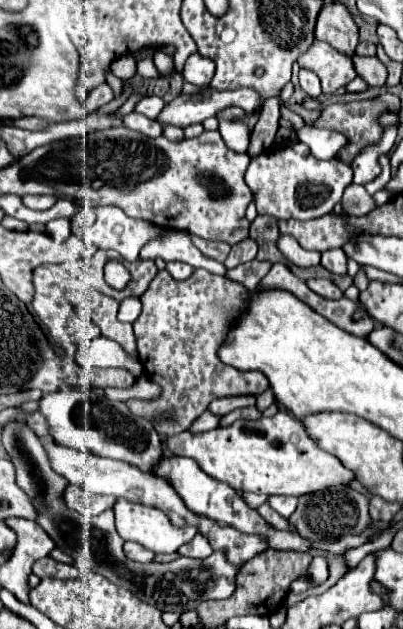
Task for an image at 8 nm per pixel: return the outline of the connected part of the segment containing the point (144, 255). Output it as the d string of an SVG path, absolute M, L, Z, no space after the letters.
M161 229L161 235L141 249L141 259L157 259L157 257L163 261L183 261L195 269L201 267L215 275L225 275L225 267L219 261L203 257L201 251L183 231Z

